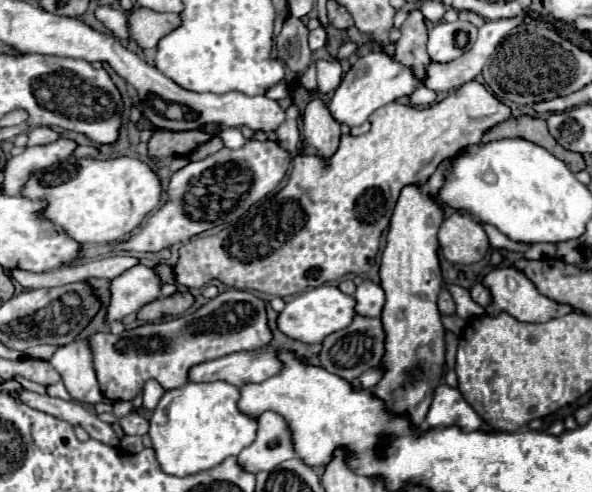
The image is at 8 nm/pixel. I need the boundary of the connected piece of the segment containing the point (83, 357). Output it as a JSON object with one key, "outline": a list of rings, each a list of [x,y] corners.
{"outline":[[[74,341],[70,345],[60,347],[52,355],[50,365],[54,365],[54,369],[60,373],[64,387],[72,399],[90,405],[100,403],[104,399],[96,381],[92,353],[86,341]]]}

